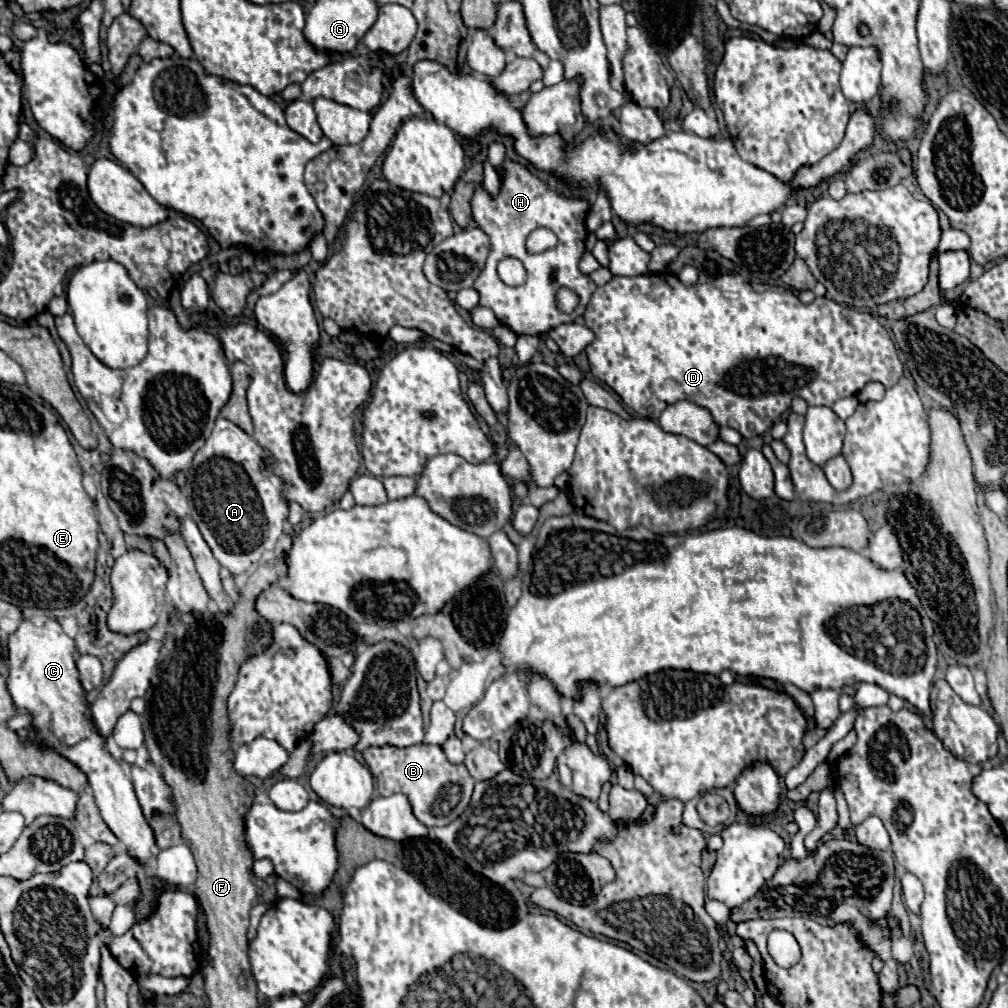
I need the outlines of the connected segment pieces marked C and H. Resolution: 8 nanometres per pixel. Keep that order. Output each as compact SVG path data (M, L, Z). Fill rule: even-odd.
M24 620L18 630L14 634L10 634L8 640L8 692L12 696L12 702L18 710L26 710L32 716L32 728L36 730L38 742L40 746L48 746L52 750L56 750L60 756L64 756L66 760L70 760L74 766L78 766L90 780L90 786L94 790L94 798L96 798L96 806L104 818L104 822L108 824L108 828L128 846L128 852L138 858L142 864L146 864L152 856L152 846L156 846L154 840L154 832L148 826L148 822L144 820L144 814L140 810L138 798L134 794L132 782L126 776L122 762L116 760L108 748L106 748L106 738L96 730L92 716L90 716L90 704L86 702L86 694L84 688L80 684L78 678L78 668L74 662L74 640L70 636L64 634L62 626L56 620L48 620L42 626L36 626L28 620Z
M506 160L506 176L502 176L502 186L498 198L490 198L484 188L478 188L472 198L472 218L476 224L490 236L490 254L486 260L486 268L474 282L474 290L480 292L480 306L492 308L496 318L512 328L518 336L522 334L544 334L560 324L576 322L582 318L586 304L596 290L596 284L588 274L580 272L578 262L584 254L586 242L586 226L584 216L588 210L588 202L580 198L564 198L552 192L542 180L538 180L528 168ZM536 228L550 228L558 236L558 244L540 254L526 252L526 238ZM514 256L522 260L526 268L526 282L522 286L506 286L496 272L496 266L502 258ZM558 288L572 288L580 296L580 304L572 314L562 314L556 308L554 294Z

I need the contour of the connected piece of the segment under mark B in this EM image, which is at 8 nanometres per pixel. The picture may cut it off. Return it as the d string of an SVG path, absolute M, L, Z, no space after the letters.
M370 746L368 750L362 750L362 756L372 776L376 778L376 788L380 796L390 796L396 792L406 794L414 816L428 828L454 822L470 802L474 778L468 774L464 764L452 764L440 746Z

